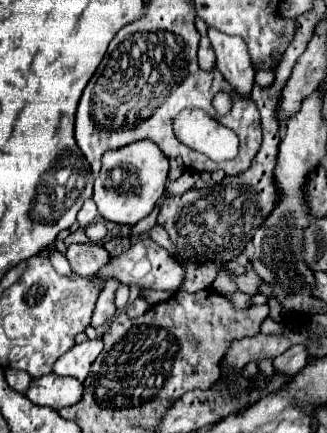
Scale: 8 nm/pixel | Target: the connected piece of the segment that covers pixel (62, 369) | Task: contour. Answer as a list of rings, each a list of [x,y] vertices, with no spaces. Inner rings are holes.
[[[86,340],[82,344],[76,344],[74,348],[70,348],[70,352],[62,354],[62,358],[54,364],[54,374],[60,376],[74,376],[80,382],[84,382],[84,378],[88,376],[90,364],[96,360],[96,356],[102,352],[102,340]]]

